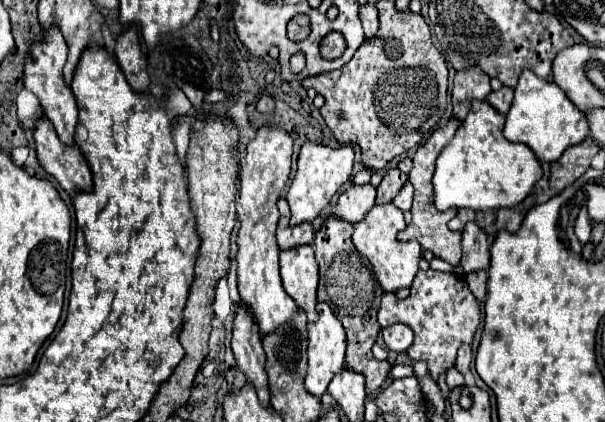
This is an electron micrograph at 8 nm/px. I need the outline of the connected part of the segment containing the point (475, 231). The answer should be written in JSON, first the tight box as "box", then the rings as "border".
{"box":[461,223,489,275],"border":[[[467,223],[463,229],[463,257],[461,257],[461,275],[469,275],[489,267],[489,241],[481,227]]]}

